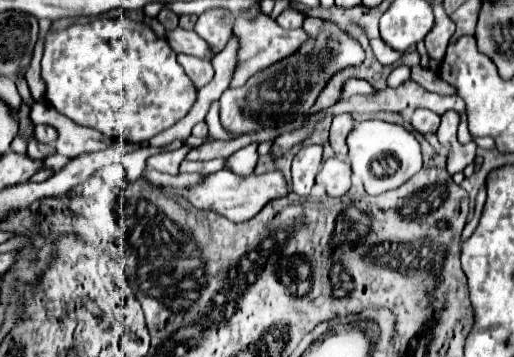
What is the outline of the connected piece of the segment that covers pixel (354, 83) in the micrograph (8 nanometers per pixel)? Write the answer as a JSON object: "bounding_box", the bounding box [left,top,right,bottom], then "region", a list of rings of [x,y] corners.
{"bounding_box":[344,78,374,98],"region":[[[352,78],[352,80],[348,80],[348,84],[344,86],[344,98],[352,96],[352,94],[374,94],[374,88],[372,88],[366,80]]]}

